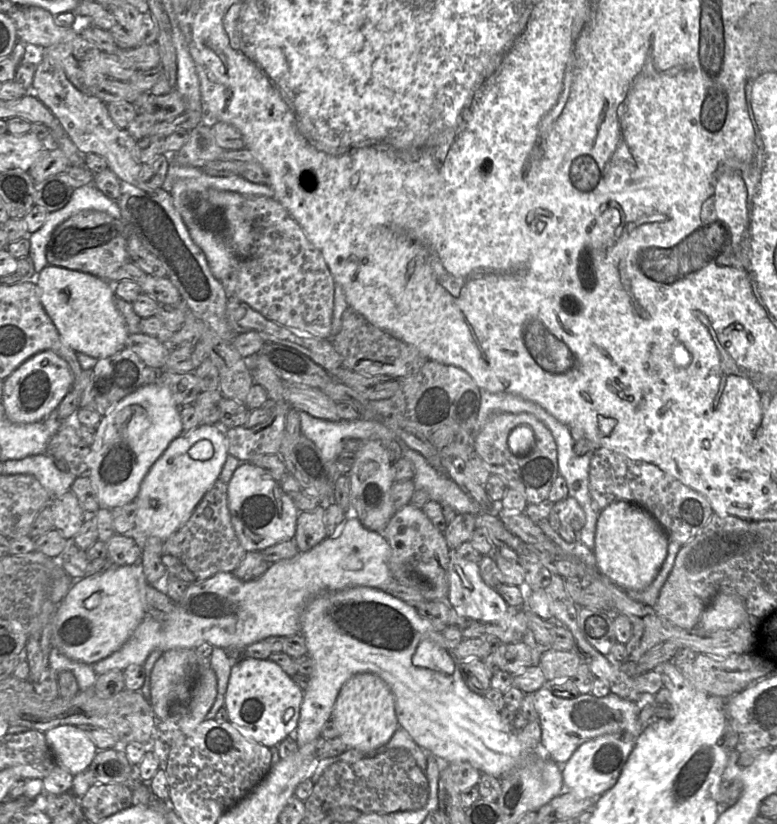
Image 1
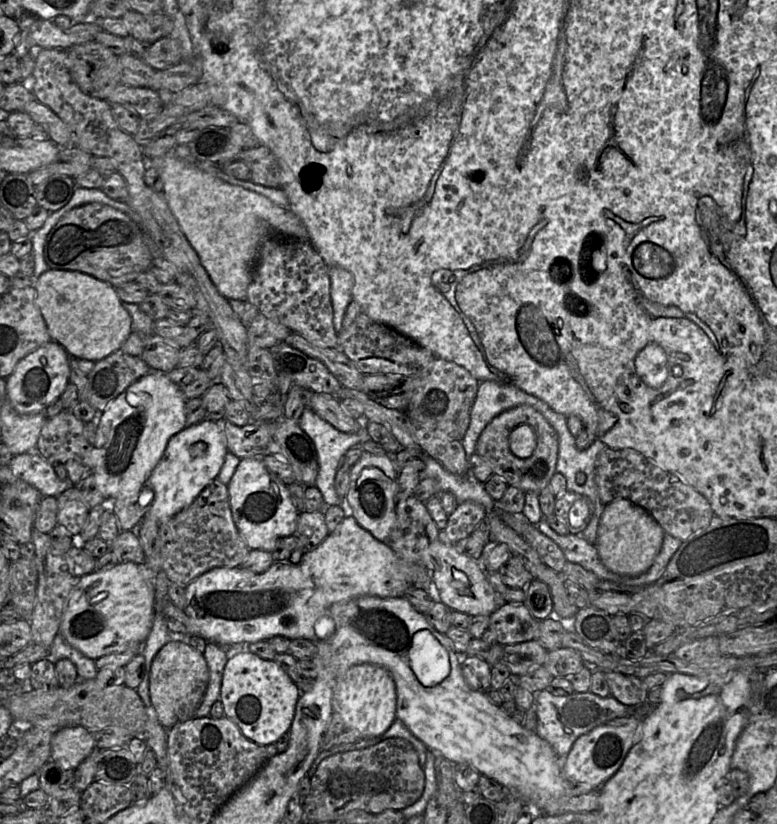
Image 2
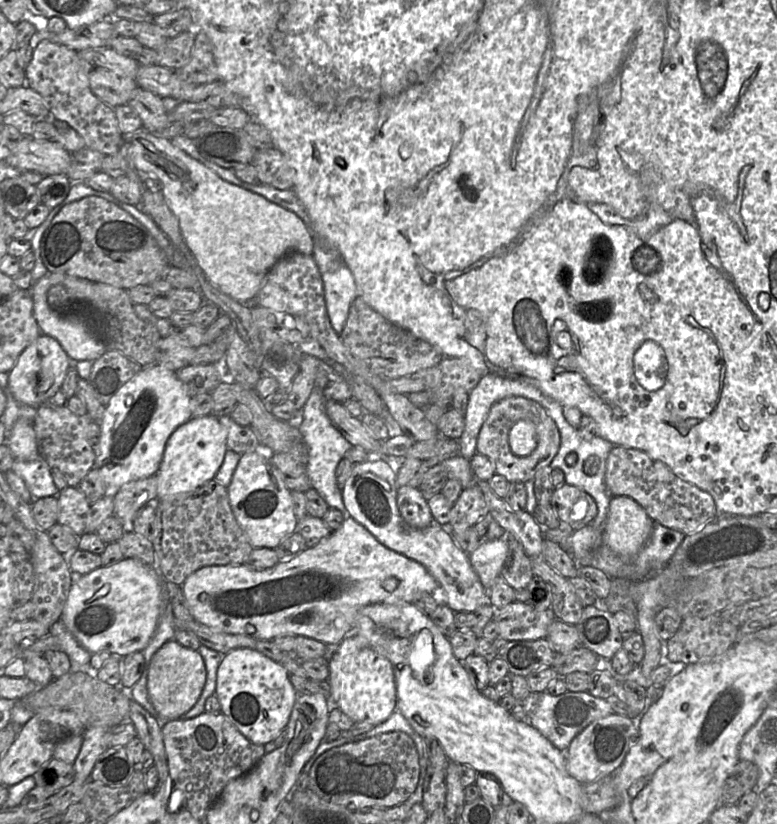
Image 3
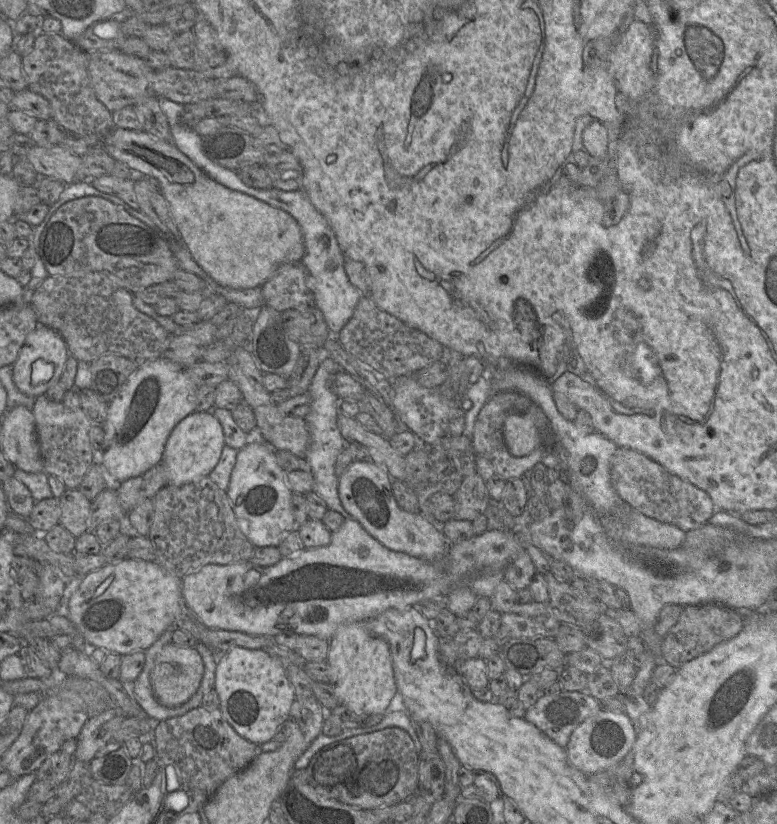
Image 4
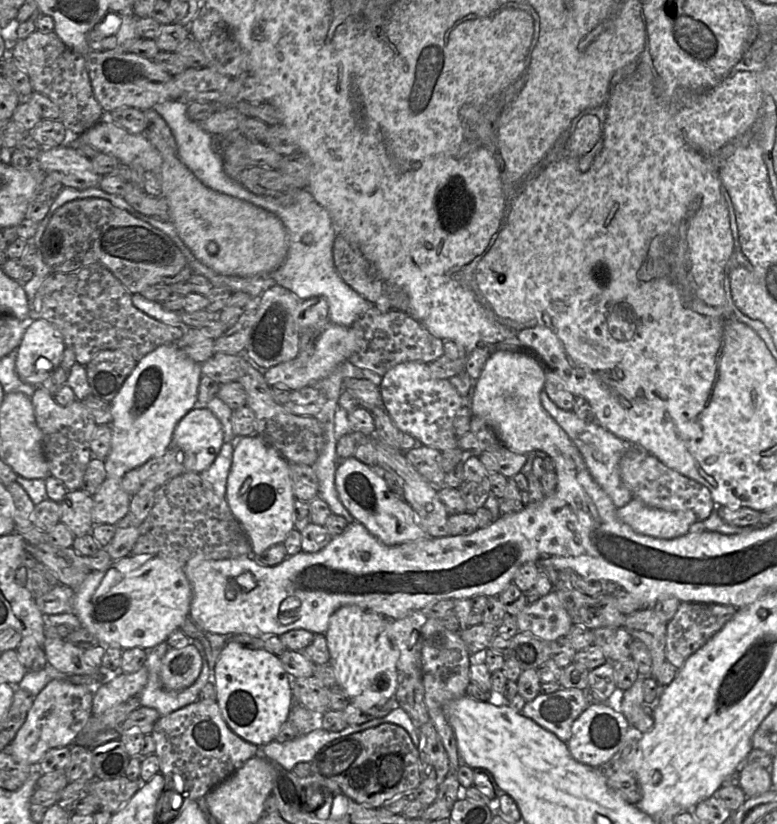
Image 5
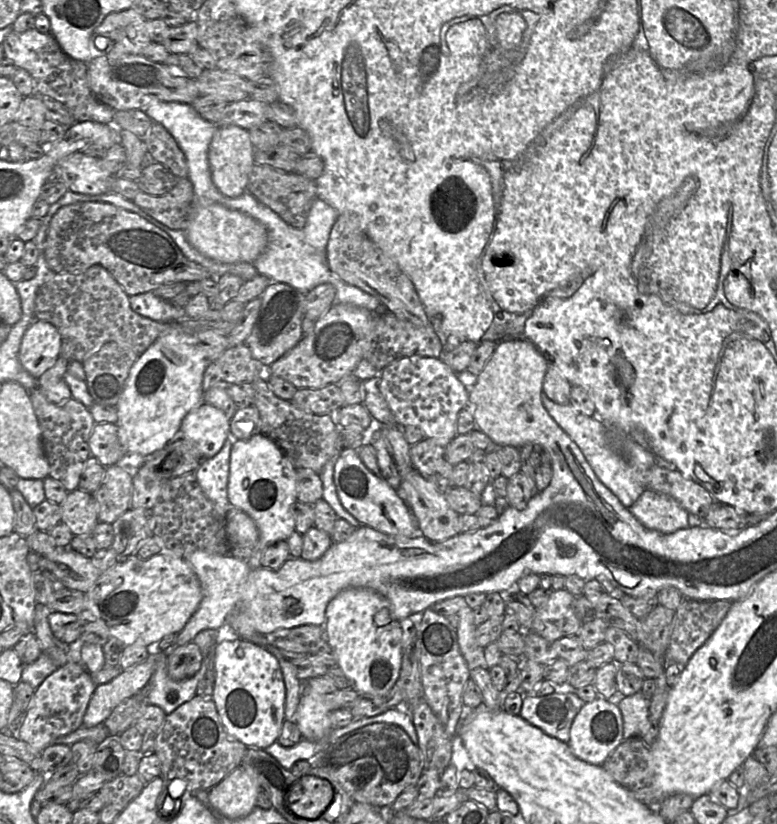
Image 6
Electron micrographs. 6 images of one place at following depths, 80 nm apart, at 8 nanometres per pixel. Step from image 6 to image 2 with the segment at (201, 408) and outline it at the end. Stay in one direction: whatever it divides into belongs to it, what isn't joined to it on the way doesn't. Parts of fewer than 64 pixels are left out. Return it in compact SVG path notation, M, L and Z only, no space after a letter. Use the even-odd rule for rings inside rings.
M204 419L185 427L169 439L164 454L147 480L147 485L155 493L155 499L146 516L158 523L166 521L189 506L218 476L228 452L223 422Z

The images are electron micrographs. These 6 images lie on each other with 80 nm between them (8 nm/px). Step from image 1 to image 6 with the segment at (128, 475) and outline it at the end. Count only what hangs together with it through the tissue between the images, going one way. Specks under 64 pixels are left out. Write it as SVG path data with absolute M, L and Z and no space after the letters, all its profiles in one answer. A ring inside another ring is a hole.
M172 330L161 335L132 366L124 390L116 404L119 440L127 454L149 457L161 450L173 438L179 436L180 426L186 414L201 403L205 403L202 382L204 372L210 362L206 357L205 347L198 341L196 333Z

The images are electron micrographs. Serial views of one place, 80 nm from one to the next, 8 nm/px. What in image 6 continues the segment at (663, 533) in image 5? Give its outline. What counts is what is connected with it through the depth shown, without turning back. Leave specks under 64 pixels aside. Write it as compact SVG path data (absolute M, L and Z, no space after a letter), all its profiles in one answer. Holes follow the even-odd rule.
M646 489L628 509L651 530L668 534L689 527L689 513L675 499L650 489Z

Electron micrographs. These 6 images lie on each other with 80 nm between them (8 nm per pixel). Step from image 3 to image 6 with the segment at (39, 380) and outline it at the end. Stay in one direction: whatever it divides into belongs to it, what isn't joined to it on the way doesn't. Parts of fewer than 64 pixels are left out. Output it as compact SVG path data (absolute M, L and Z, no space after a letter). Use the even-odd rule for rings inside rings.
M35 319L23 334L18 353L19 362L38 379L60 356L61 342L62 337L53 324Z

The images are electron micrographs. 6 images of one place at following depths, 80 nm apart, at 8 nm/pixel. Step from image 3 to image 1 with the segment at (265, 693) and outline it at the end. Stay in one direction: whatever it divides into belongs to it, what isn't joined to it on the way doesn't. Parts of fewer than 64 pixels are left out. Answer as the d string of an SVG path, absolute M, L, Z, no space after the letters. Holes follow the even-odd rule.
M243 657L231 669L225 703L229 721L245 736L267 748L277 746L297 729L304 692L279 665L270 660Z

